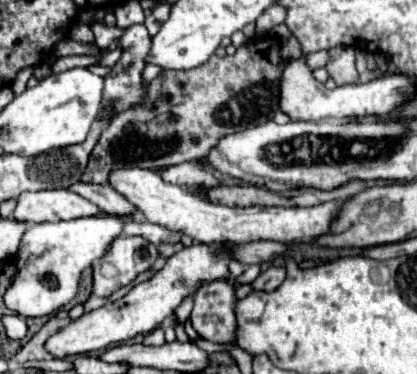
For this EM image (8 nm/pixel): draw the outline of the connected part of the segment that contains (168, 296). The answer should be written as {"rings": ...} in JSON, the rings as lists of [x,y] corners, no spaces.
{"rings":[[[227,242],[187,246],[181,252],[167,258],[165,266],[159,272],[155,272],[149,280],[135,284],[127,296],[73,320],[61,332],[53,334],[45,346],[51,354],[63,358],[73,354],[89,354],[95,350],[103,350],[111,344],[125,342],[137,334],[149,334],[151,330],[159,328],[163,320],[167,320],[187,296],[195,294],[199,286],[215,280],[227,280],[231,276],[229,272],[231,260],[233,254]]]}

